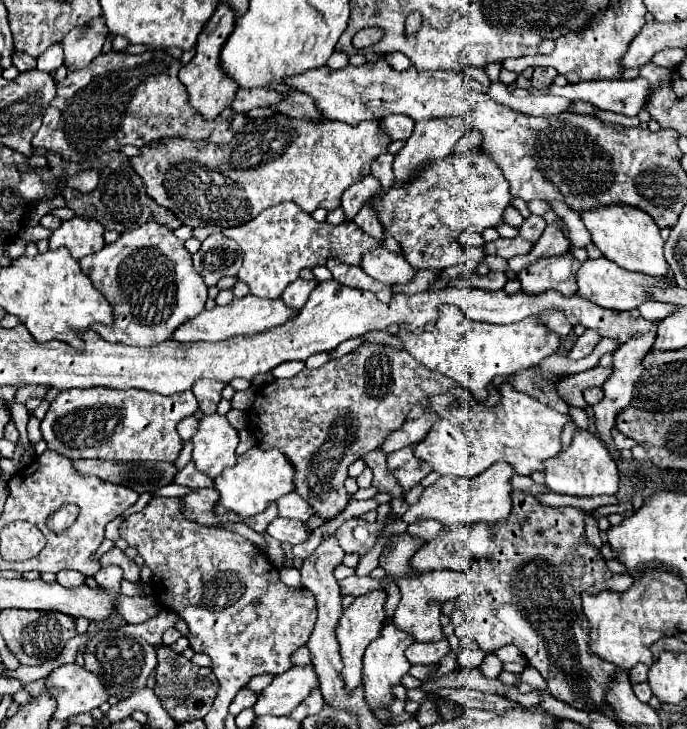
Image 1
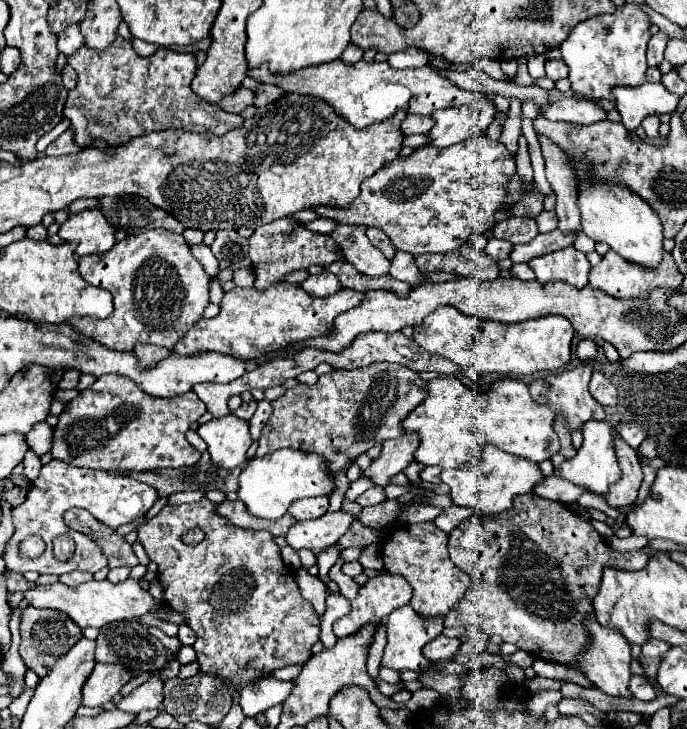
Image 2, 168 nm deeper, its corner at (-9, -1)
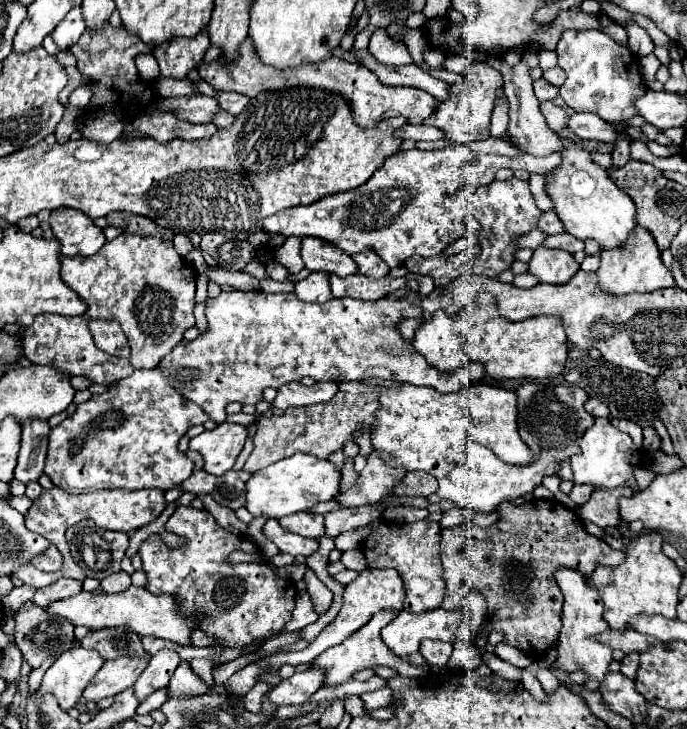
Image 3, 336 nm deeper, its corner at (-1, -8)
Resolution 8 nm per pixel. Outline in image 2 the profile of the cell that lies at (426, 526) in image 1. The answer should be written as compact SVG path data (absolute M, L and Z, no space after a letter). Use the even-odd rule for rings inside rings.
M448 507L444 509L436 519L434 519L434 525L444 531L444 533L450 533L456 525L460 525L464 519L468 519L470 515L474 515L474 511L466 511L462 507Z

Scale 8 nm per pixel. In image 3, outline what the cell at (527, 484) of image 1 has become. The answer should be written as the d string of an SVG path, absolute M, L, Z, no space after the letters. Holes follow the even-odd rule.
M582 484L582 486L574 486L572 488L572 492L570 492L570 500L574 502L574 504L584 504L588 498L590 498L590 494L594 492L594 486L590 486L590 484Z

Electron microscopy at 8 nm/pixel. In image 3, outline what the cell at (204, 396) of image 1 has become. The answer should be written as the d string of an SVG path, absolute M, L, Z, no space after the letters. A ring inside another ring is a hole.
M234 290L234 292L220 292L218 298L210 298L208 300L208 306L206 306L206 318L208 318L208 332L198 336L196 340L192 342L180 342L162 362L160 362L160 370L164 370L164 374L168 378L174 378L174 374L182 368L196 368L200 370L200 378L196 378L194 382L188 382L188 384L176 384L178 392L184 394L184 398L190 398L192 402L196 402L198 406L202 406L206 410L206 414L214 420L214 422L224 422L226 418L226 404L230 402L242 402L242 404L258 404L262 400L262 390L272 386L272 388L280 388L288 382L298 382L302 380L304 376L310 376L314 378L316 382L346 382L346 380L364 380L364 378L370 378L370 376L376 376L376 378L384 378L384 380L398 380L398 382L408 382L408 384L414 384L414 386L430 386L434 388L436 392L458 392L464 384L468 382L480 382L484 376L486 376L486 370L482 366L482 362L466 362L466 366L458 368L456 372L446 372L444 370L438 370L434 368L432 364L426 362L426 358L422 358L422 354L418 354L412 346L410 340L404 340L400 330L398 330L398 324L406 318L420 318L422 316L422 310L412 304L412 302L406 302L404 298L380 298L376 302L362 302L362 300L354 300L354 298L332 298L328 300L326 304L308 304L308 302L300 302L296 298L296 294L266 294L262 290L254 290L254 292L240 292L240 290Z

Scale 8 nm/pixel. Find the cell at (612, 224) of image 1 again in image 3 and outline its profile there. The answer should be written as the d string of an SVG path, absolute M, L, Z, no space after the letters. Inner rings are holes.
M562 138L564 148L560 150L562 162L552 170L552 174L546 178L546 194L554 202L554 212L562 220L566 232L572 236L586 240L596 240L604 250L618 248L626 242L628 234L632 232L632 226L636 224L636 206L626 192L622 192L612 178L608 176L608 170L592 162L590 152L584 150L580 144L576 144L570 138Z

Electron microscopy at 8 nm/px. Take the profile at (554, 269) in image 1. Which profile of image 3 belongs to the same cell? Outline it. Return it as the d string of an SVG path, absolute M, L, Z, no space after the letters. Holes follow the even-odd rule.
M540 246L530 260L530 272L546 284L566 284L578 270L578 262L566 250L552 250Z

